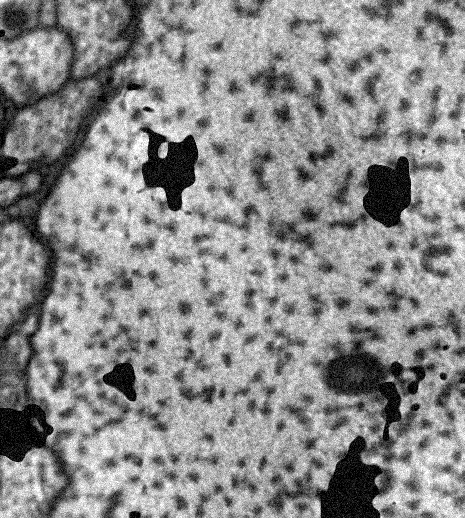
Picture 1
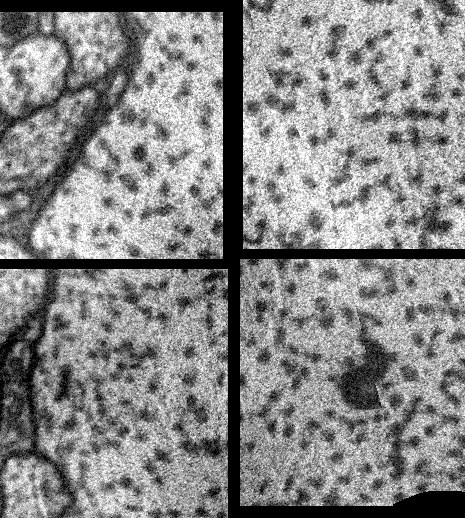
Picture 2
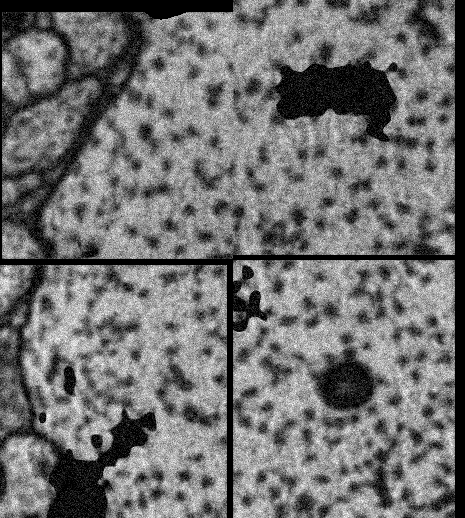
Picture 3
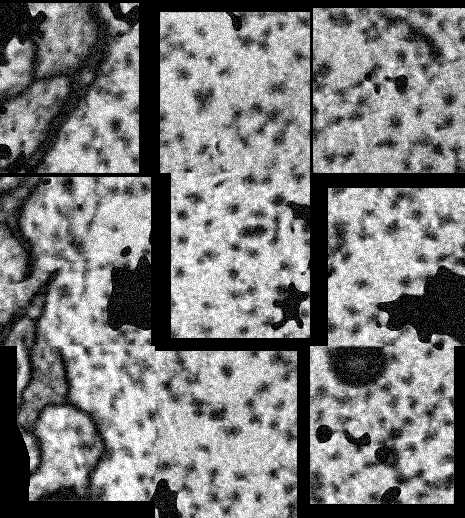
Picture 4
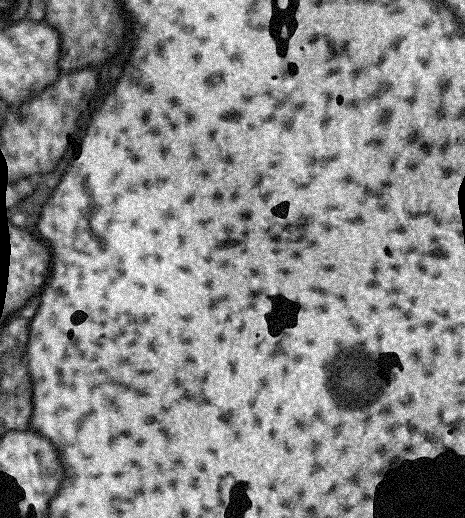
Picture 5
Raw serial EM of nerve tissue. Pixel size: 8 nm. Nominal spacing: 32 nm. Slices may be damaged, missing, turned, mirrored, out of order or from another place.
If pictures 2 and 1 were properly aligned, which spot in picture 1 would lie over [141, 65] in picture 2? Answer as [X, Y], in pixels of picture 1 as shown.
[141, 35]

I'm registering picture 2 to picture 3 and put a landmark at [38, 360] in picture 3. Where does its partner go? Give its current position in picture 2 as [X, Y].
[49, 378]

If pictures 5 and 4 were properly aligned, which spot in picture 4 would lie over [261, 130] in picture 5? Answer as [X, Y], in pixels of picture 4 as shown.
[255, 143]

